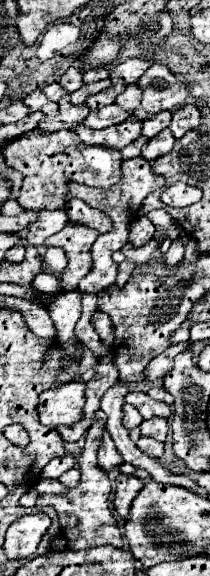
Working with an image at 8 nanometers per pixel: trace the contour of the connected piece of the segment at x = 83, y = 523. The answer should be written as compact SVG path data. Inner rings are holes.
M99 409L96 412L96 422L90 426L90 430L86 432L86 446L83 447L82 453L78 456L77 462L80 467L80 484L76 488L70 488L68 494L64 496L38 496L36 506L54 506L60 518L60 526L62 526L62 534L68 538L68 548L78 552L78 550L86 550L86 548L94 548L94 546L104 546L104 544L112 544L116 548L122 548L122 534L118 530L118 522L112 514L112 506L110 506L110 480L108 474L104 470L100 470L97 464L98 446L100 446L100 436L104 432L104 412Z

